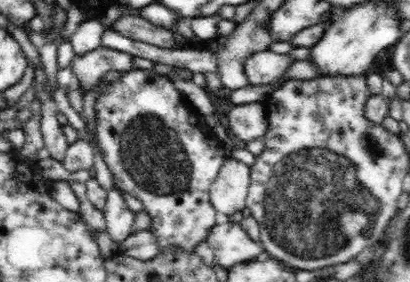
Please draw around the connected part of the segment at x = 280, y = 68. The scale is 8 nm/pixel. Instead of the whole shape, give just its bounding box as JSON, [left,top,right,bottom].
[243,49,292,85]

